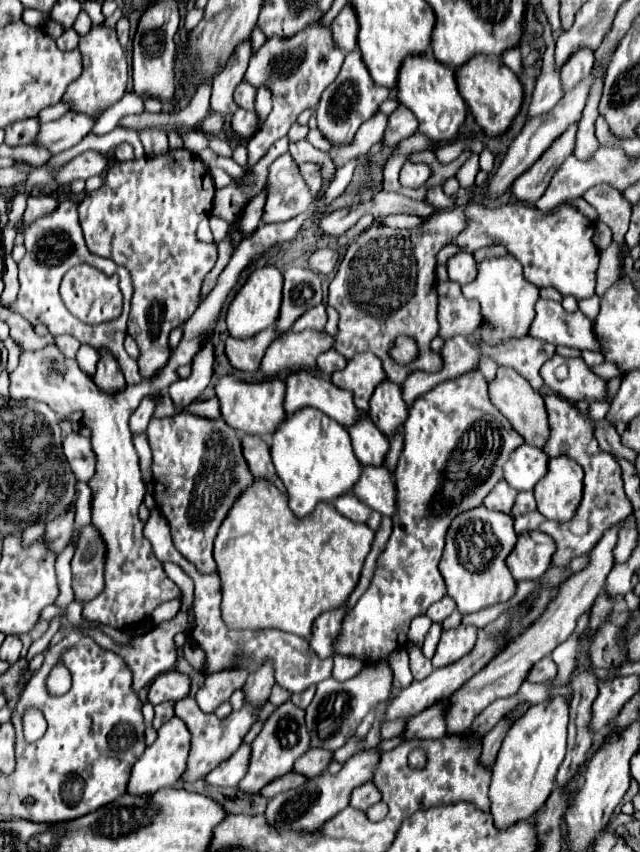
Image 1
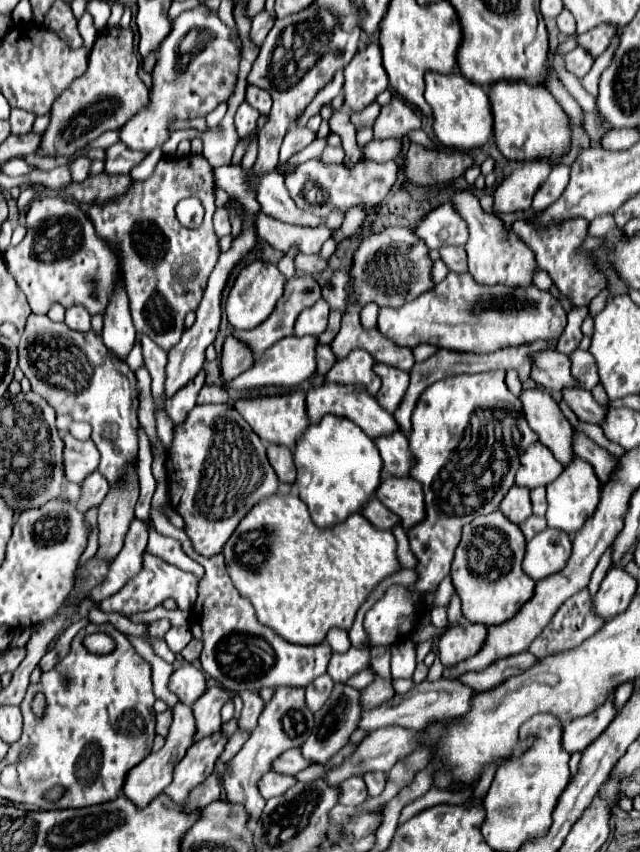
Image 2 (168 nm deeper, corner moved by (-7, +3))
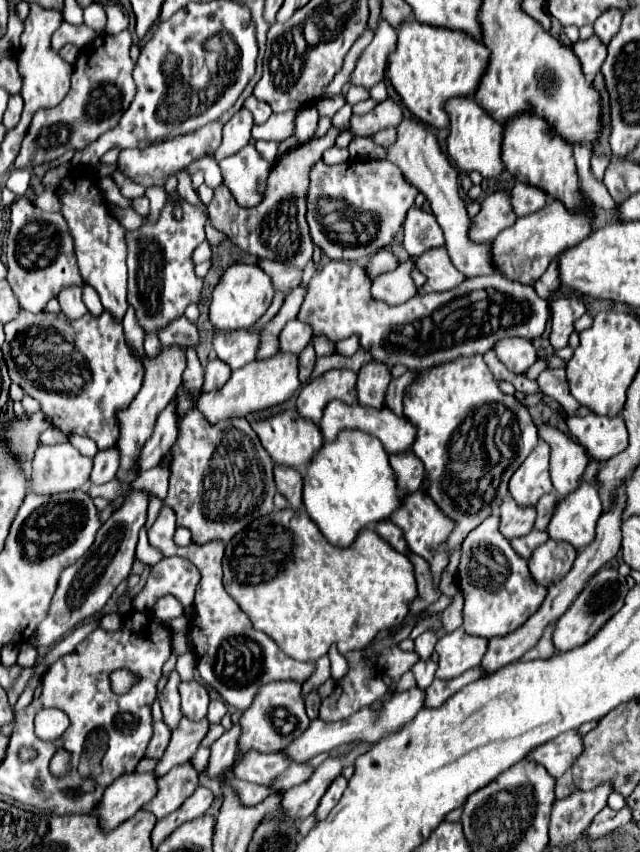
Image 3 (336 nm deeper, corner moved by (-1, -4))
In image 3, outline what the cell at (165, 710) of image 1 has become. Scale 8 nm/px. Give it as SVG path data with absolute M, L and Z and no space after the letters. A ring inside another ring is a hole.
M154 722L154 736L148 744L148 750L146 750L146 756L152 756L152 758L160 758L170 742L170 728L164 724L164 722Z

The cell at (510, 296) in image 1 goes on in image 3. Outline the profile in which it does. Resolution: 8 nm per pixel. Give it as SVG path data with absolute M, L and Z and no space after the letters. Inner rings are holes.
M408 118L402 120L402 124L396 128L398 130L398 140L388 148L388 160L394 162L402 174L408 178L412 186L422 192L440 224L446 236L446 248L452 264L466 276L484 276L484 274L498 274L496 264L492 264L492 254L490 254L490 242L474 242L470 234L470 224L472 218L466 210L466 204L460 196L460 184L458 184L458 172L456 168L448 162L448 158L440 152L440 146L436 142L436 136L428 132L428 128L420 122L412 122Z

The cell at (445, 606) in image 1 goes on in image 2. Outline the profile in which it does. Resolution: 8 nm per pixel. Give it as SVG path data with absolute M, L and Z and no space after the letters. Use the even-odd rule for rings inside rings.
M434 607L434 609L430 611L430 621L432 621L432 625L434 625L436 629L446 627L446 623L448 623L448 617L446 617L446 607Z

